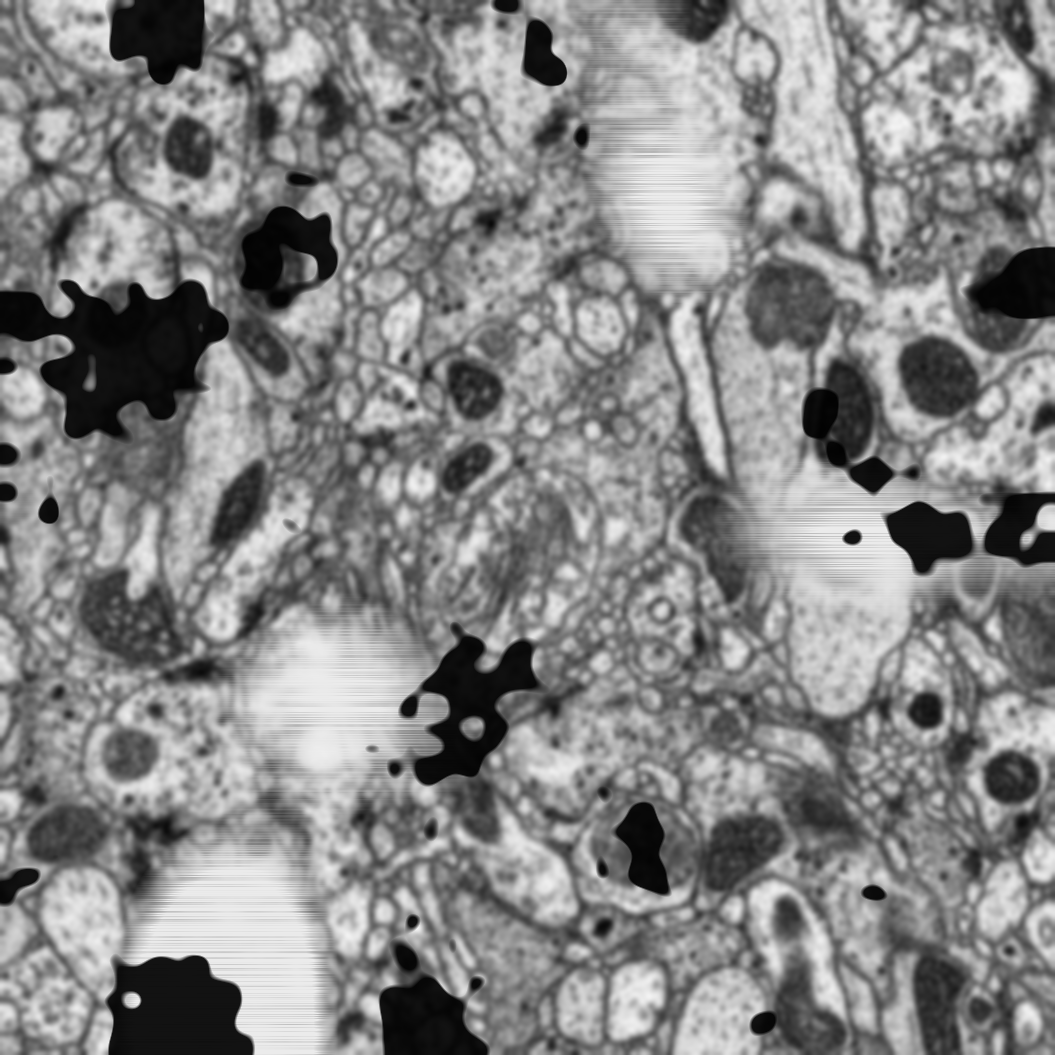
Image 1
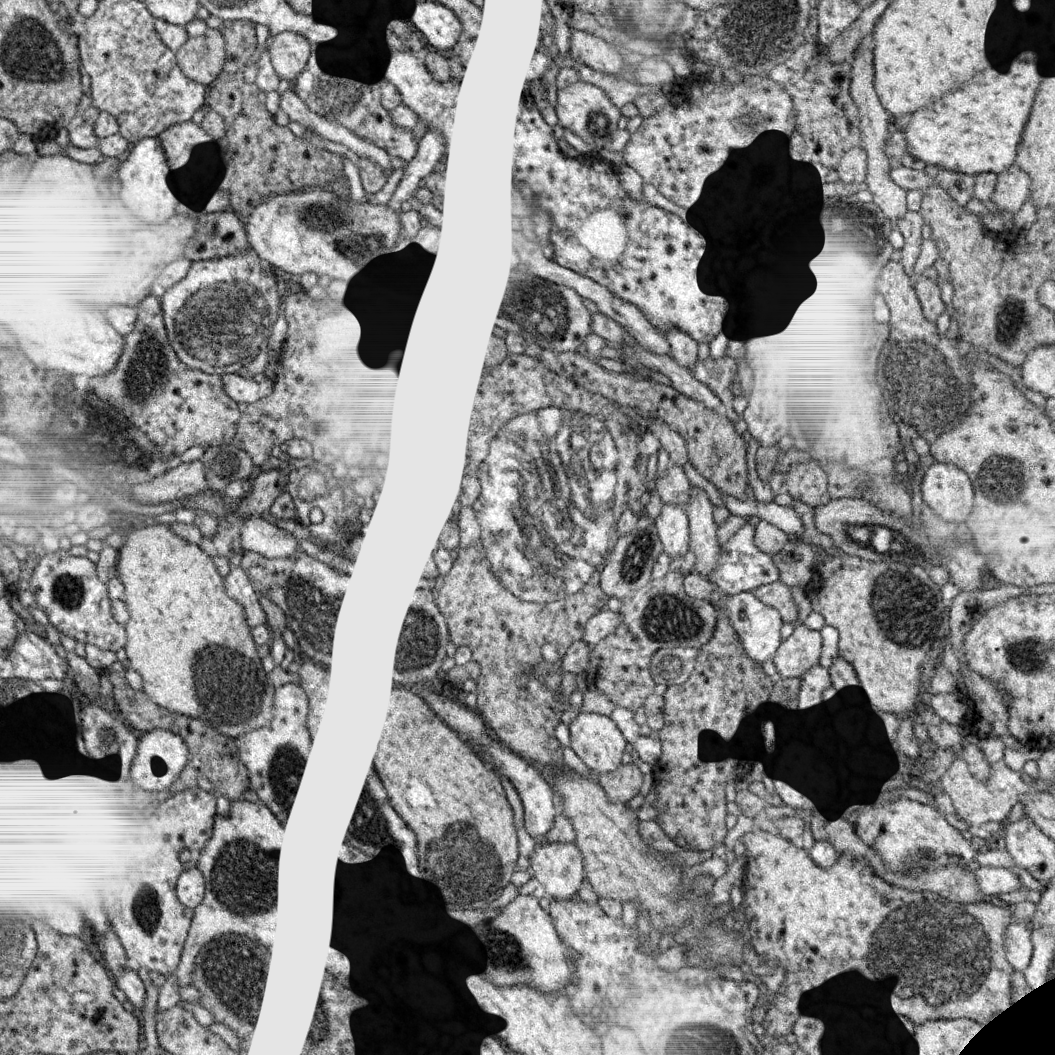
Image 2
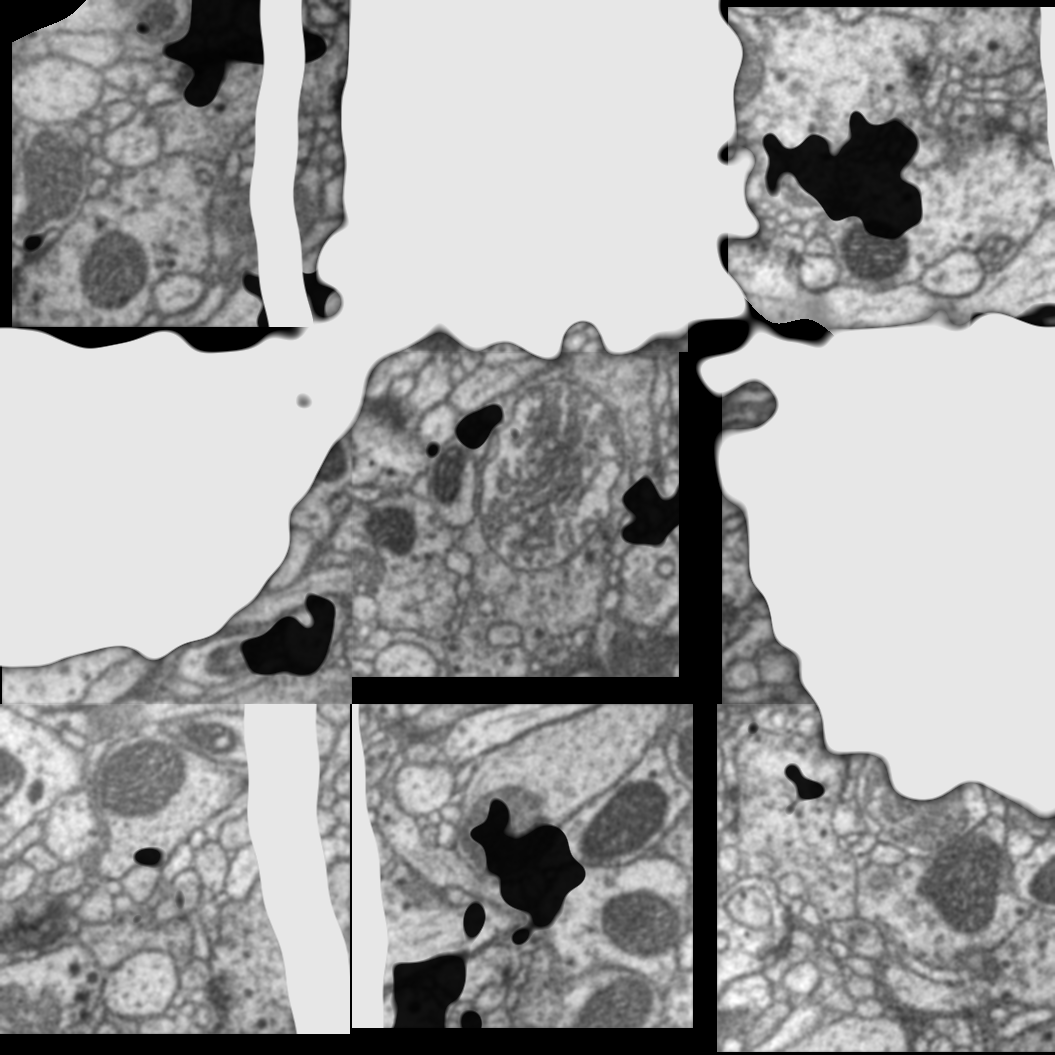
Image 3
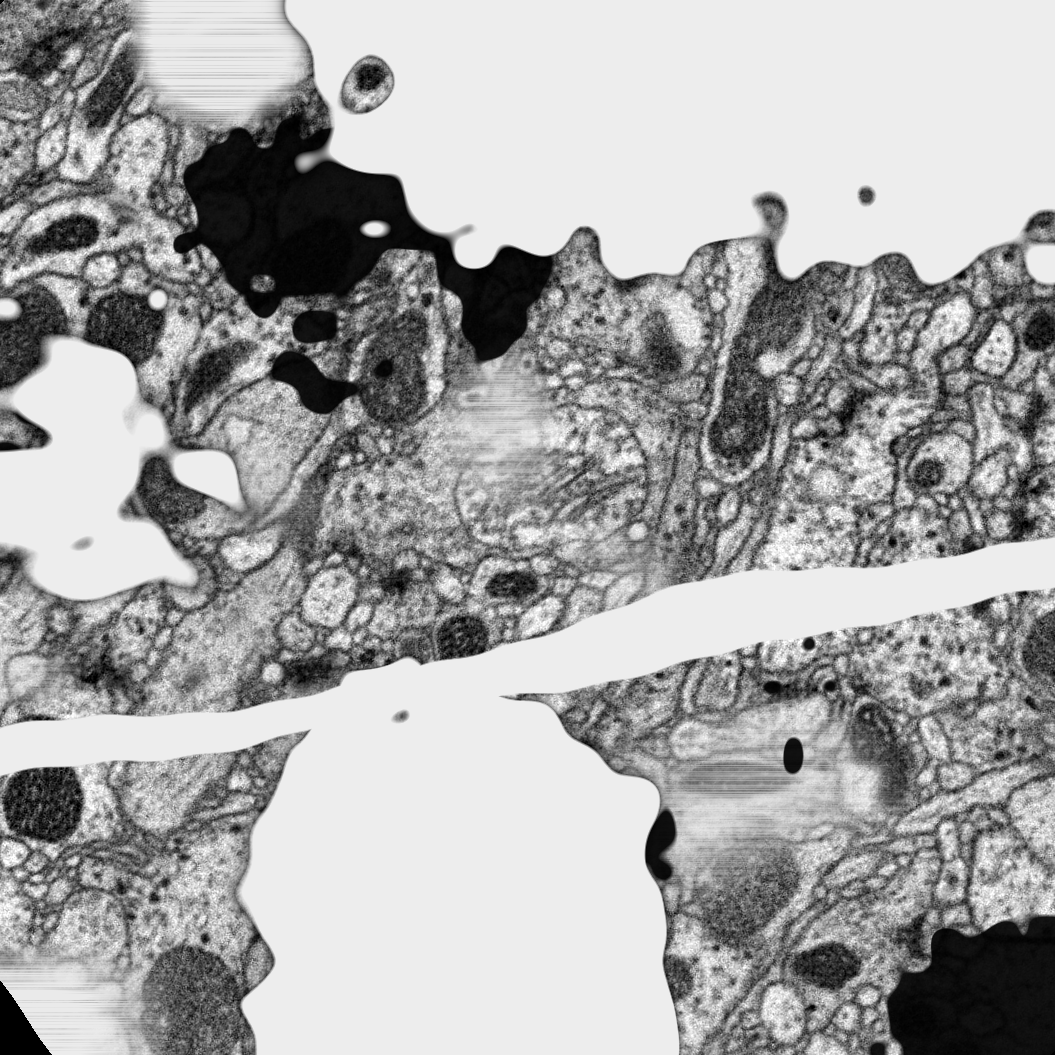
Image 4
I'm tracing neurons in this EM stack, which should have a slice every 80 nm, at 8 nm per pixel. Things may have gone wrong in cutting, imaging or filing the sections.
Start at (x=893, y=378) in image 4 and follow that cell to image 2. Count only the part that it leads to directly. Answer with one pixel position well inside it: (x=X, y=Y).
(x=423, y=163)

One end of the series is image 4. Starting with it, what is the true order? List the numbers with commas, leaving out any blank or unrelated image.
4, 2, 1, 3

